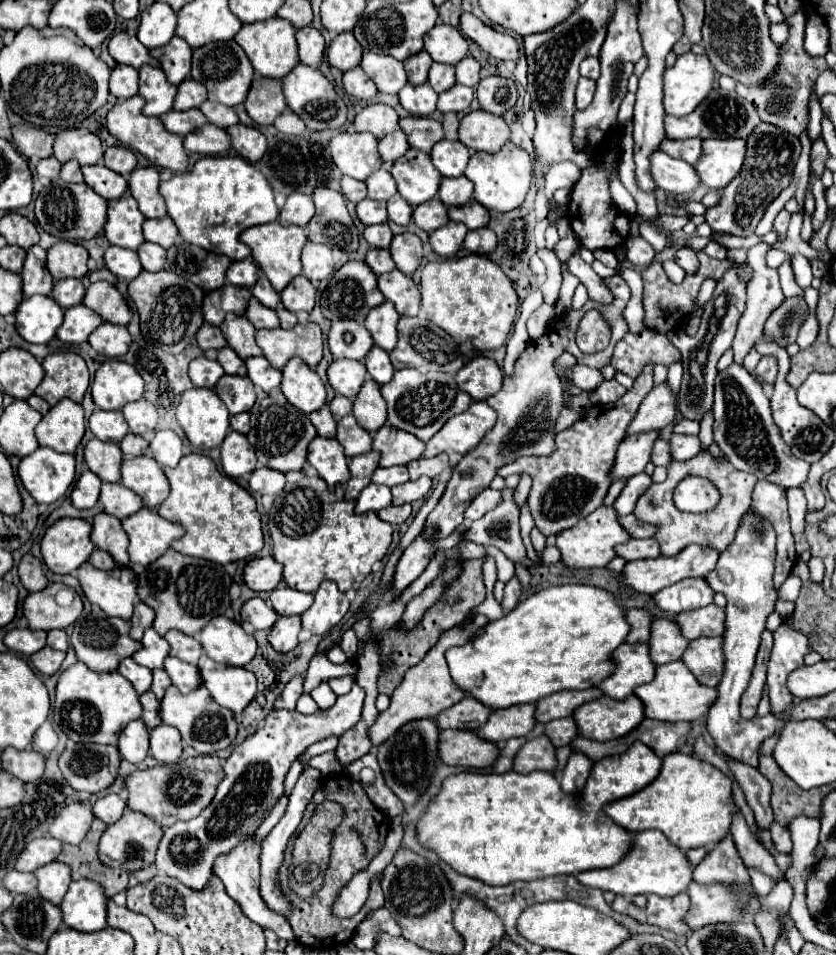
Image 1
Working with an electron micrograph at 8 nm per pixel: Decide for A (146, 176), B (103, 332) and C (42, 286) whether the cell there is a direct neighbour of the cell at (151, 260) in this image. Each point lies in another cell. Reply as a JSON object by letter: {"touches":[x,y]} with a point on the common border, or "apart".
{"A":"apart","B":"apart","C":"apart"}

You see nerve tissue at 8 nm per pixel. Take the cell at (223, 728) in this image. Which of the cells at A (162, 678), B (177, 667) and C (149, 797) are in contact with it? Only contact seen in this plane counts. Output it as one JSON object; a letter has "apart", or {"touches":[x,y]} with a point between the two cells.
{"A":{"touches":[166,691]},"B":{"touches":[183,692]},"C":{"touches":[207,754]}}

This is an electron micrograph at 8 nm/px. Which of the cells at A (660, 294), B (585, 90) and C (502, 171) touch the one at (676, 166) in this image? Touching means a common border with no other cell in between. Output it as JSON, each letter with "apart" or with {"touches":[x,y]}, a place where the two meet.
{"A":"apart","B":"apart","C":"apart"}

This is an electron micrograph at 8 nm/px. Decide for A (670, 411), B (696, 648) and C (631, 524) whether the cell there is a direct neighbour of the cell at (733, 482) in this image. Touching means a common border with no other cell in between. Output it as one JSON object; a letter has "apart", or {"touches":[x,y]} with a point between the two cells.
{"A":"apart","B":"apart","C":{"touches":[646,522]}}

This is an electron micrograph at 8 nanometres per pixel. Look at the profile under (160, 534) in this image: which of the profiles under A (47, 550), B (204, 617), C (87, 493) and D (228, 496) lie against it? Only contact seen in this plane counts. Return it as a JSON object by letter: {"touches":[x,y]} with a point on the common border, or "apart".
{"A":"apart","B":{"touches":[158,557]},"C":"apart","D":{"touches":[174,522]}}

